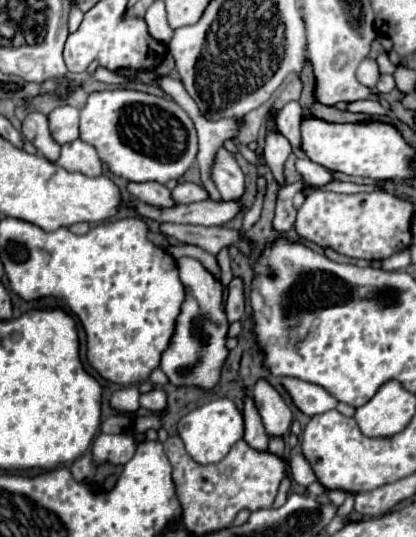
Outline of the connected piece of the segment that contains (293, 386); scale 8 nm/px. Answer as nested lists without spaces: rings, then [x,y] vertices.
[[[281,378],[281,386],[287,390],[293,404],[307,416],[317,416],[337,408],[337,400],[317,384],[299,378]]]

